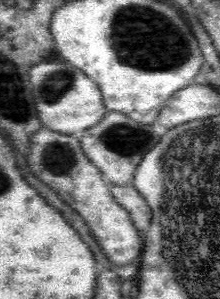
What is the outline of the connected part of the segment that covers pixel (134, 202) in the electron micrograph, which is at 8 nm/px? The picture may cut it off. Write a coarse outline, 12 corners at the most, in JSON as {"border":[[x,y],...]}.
{"border":[[109,184],[136,230],[146,231],[151,209],[133,184]]}

